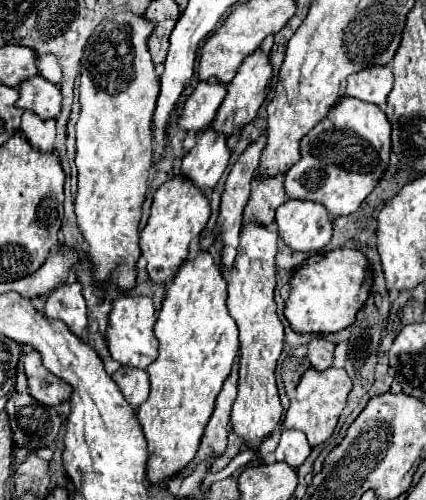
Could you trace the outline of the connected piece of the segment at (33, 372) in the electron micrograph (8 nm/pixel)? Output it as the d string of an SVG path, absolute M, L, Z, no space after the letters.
M33 350L31 354L23 354L21 360L25 364L29 392L35 400L39 400L43 406L59 406L71 398L71 386L43 368L39 352Z

